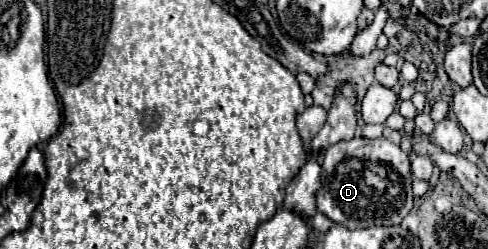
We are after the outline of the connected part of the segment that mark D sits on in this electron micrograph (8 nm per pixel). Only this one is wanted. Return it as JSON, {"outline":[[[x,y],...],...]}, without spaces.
{"outline":[[[353,137],[351,141],[339,141],[327,147],[323,153],[317,209],[333,223],[345,225],[347,229],[399,225],[403,217],[413,209],[409,155],[403,153],[399,145],[383,137]]]}

